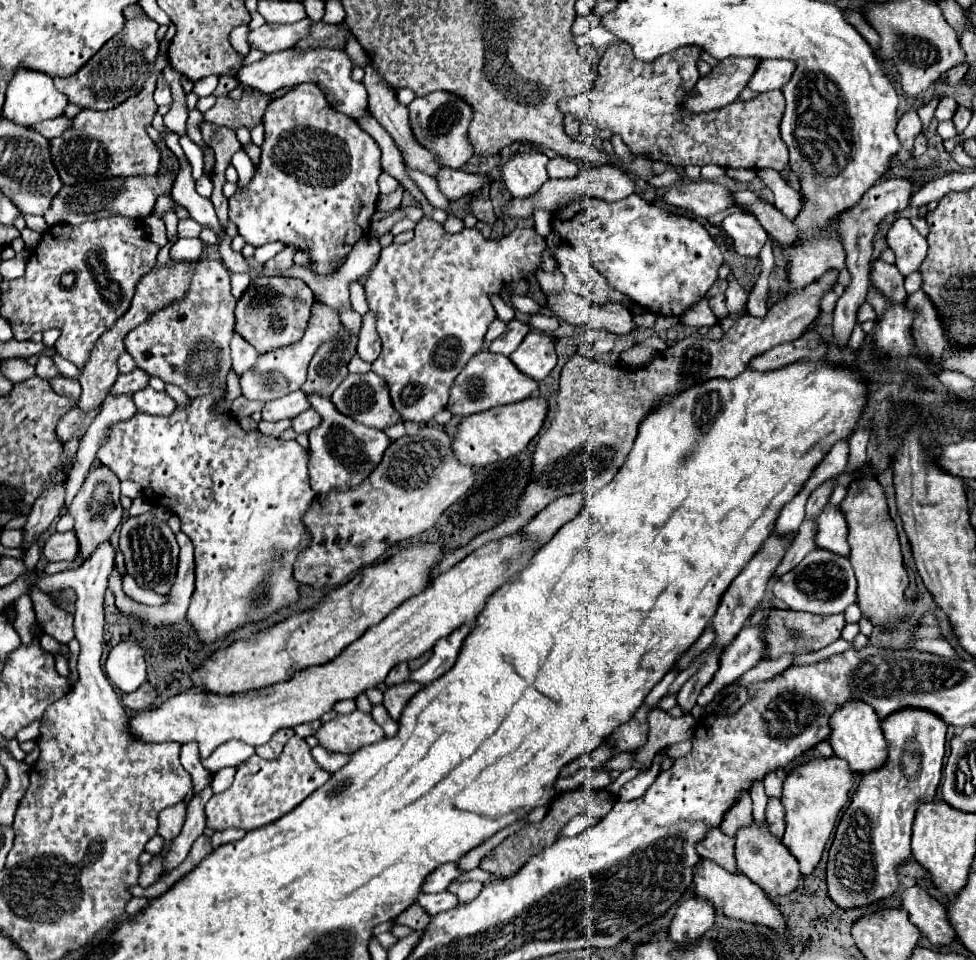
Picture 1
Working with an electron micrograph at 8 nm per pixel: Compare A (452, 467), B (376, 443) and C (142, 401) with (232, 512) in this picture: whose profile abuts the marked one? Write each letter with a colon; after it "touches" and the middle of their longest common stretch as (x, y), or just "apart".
A: touches (309, 541)
B: touches (308, 473)
C: touches (157, 414)

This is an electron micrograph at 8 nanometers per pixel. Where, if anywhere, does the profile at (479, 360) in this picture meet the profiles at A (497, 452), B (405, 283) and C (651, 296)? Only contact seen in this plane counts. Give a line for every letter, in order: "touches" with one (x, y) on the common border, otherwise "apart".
A: touches (499, 405)
B: touches (457, 375)
C: apart

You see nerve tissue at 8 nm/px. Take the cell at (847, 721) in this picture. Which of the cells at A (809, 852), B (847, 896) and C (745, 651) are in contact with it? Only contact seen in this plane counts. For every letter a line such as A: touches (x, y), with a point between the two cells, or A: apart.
A: touches (845, 760)
B: touches (886, 749)
C: apart

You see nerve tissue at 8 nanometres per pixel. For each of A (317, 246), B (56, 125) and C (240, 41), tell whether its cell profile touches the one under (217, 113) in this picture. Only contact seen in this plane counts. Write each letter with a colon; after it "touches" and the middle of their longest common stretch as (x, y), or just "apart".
A: touches (265, 110)
B: apart
C: apart

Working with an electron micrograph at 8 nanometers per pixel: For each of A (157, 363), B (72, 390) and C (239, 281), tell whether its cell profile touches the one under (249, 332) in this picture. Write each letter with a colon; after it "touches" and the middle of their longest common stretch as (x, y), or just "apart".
A: touches (234, 316)
B: apart
C: touches (244, 291)

